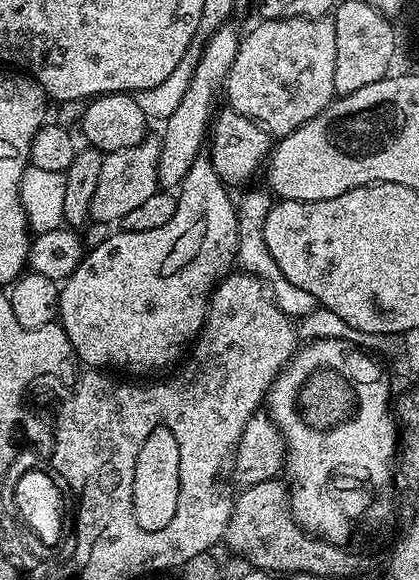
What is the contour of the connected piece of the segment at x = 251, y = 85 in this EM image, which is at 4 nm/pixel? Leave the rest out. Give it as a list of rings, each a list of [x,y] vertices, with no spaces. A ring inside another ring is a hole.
[[[329,17],[324,18],[268,18],[259,26],[241,35],[236,60],[224,80],[224,95],[229,109],[261,122],[271,135],[290,134],[308,120],[312,120],[325,106],[334,101],[336,76],[336,28]]]

